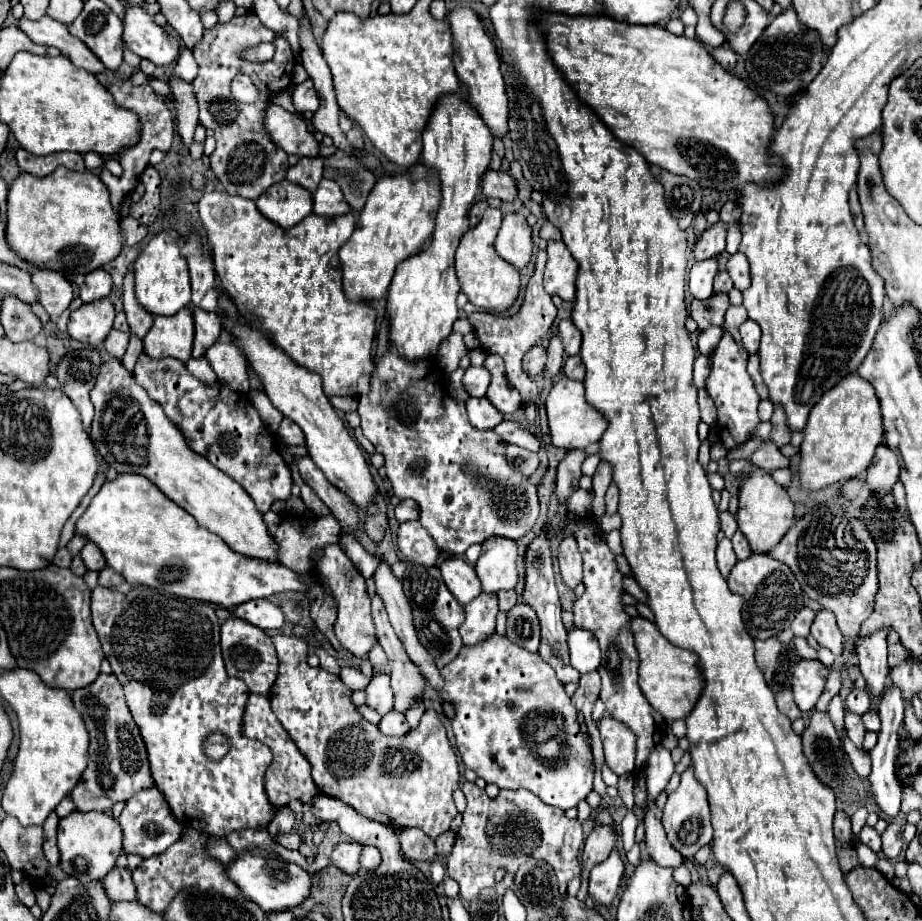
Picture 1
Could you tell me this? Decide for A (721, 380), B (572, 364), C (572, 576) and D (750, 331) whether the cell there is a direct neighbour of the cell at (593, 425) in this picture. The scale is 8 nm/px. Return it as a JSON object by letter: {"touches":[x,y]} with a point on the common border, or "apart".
{"A":"apart","B":{"touches":[571,378]},"C":"apart","D":"apart"}

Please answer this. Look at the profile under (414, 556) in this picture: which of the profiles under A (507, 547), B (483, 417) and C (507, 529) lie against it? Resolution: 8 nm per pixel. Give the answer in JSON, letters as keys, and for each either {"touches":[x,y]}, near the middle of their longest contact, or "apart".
{"A":"apart","B":"apart","C":{"touches":[429,534]}}

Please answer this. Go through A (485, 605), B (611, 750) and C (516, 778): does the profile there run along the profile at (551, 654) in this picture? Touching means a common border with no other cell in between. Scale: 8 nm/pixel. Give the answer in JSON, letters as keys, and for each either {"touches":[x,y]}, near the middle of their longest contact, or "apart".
{"A":"apart","B":"apart","C":{"touches":[551,667]}}

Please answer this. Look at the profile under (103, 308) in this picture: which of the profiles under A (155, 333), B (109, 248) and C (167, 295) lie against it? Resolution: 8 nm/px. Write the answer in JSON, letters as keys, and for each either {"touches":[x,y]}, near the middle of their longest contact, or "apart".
{"A":"apart","B":"apart","C":"apart"}

